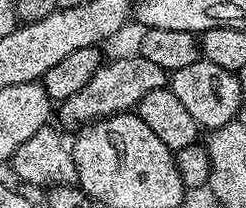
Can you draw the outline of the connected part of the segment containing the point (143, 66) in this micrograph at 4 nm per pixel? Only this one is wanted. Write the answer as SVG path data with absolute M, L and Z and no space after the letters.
M141 55L133 56L118 57L115 61L107 60L103 63L94 72L92 79L88 79L88 83L84 83L84 87L76 91L76 95L61 102L59 109L62 110L59 113L57 110L56 117L59 117L71 131L77 131L82 126L105 117L114 117L117 113L129 113L140 103L140 99L144 99L144 95L148 95L148 91L167 88L167 70L156 67L156 63L151 63Z

